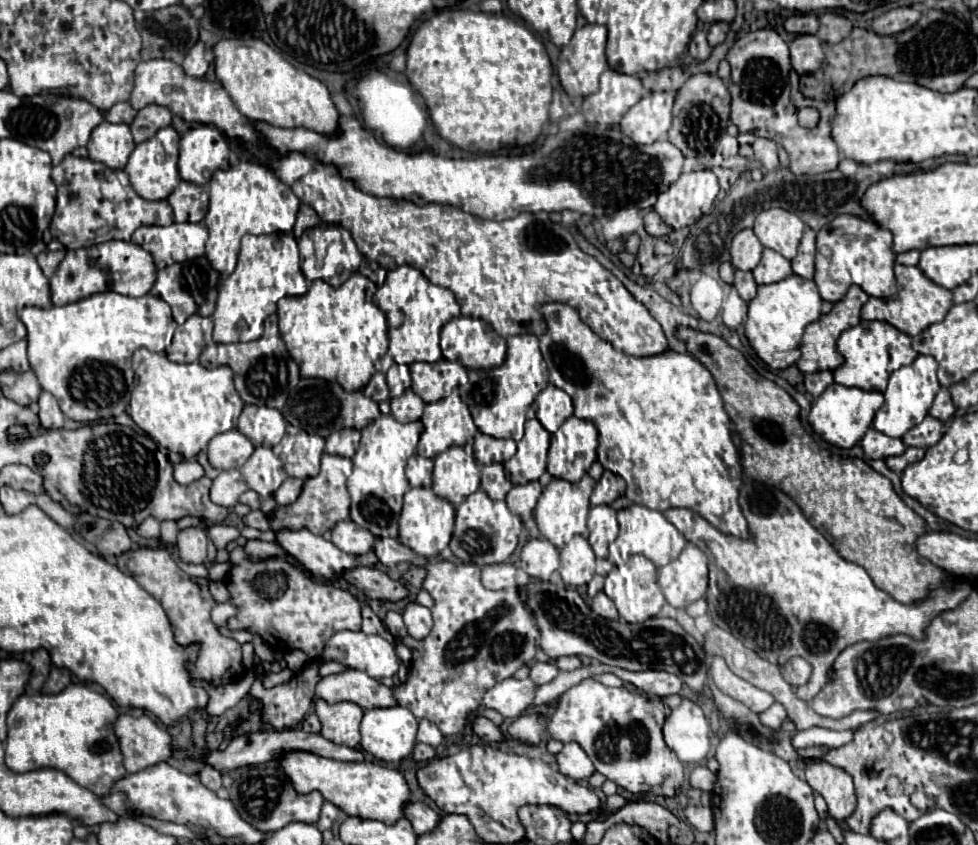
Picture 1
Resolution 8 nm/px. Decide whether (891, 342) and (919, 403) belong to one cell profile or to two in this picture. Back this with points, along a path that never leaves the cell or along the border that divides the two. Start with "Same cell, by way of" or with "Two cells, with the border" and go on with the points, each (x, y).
Two cells, with the border (883, 392), (887, 389), (890, 375), (904, 367), (904, 365), (913, 363), (919, 354)

